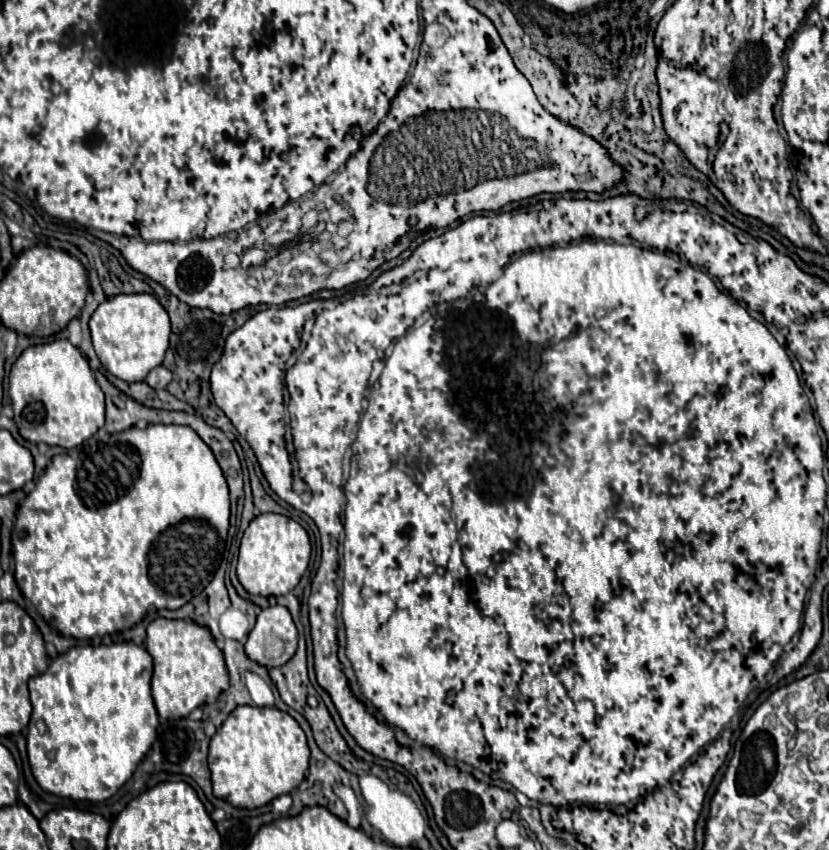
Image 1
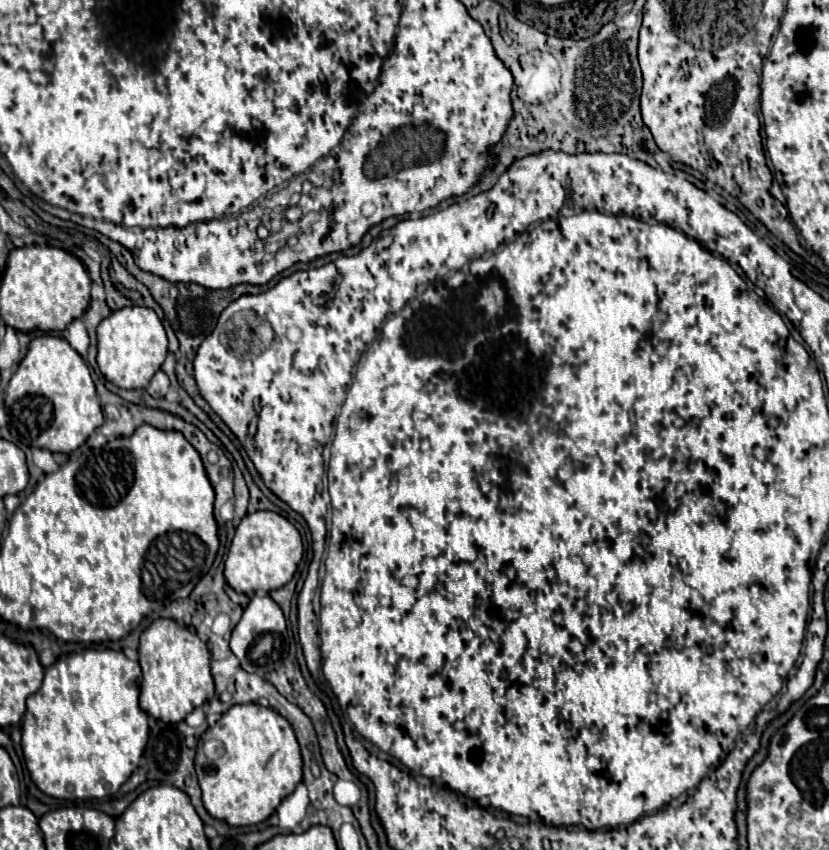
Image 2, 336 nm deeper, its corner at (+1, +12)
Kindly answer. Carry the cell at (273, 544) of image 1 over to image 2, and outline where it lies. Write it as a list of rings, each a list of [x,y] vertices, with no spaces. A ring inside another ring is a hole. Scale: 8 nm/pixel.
[[[258,510],[254,514],[246,514],[236,528],[234,540],[228,550],[224,576],[226,582],[242,594],[252,594],[256,590],[276,590],[288,584],[302,560],[302,536],[300,532],[280,514]]]

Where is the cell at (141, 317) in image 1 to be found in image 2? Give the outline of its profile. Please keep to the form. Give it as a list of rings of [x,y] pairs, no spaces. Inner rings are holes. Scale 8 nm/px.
[[[120,308],[110,312],[108,318],[104,318],[98,328],[98,366],[100,372],[116,386],[132,390],[132,388],[144,388],[148,386],[154,372],[162,366],[166,354],[168,354],[168,338],[166,330],[158,318],[158,314],[152,308]]]

